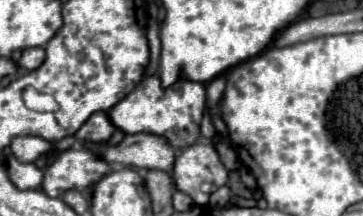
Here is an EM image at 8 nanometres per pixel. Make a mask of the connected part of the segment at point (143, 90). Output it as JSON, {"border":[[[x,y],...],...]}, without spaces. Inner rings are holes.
{"border":[[[158,76],[144,78],[120,104],[110,110],[110,120],[126,134],[154,134],[164,136],[176,150],[188,148],[200,140],[200,122],[206,108],[206,90],[200,82],[178,78],[170,88],[162,88]]]}

